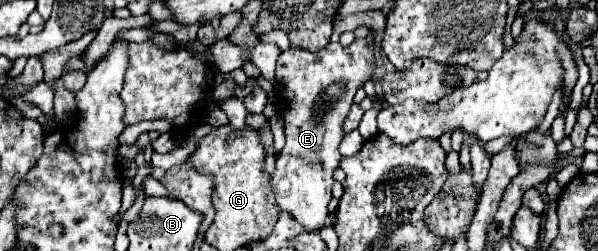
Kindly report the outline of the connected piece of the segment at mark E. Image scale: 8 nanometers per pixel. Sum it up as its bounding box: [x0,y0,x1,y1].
[271,38,375,232]

